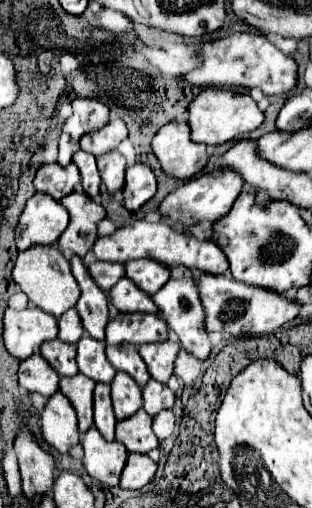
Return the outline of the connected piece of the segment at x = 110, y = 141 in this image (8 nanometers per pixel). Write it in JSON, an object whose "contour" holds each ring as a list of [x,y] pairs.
{"contour":[[[115,118],[115,120],[109,120],[107,126],[103,126],[103,130],[83,134],[79,144],[81,144],[81,150],[87,150],[89,154],[101,156],[101,154],[115,150],[125,136],[127,136],[125,122],[121,118]]]}

